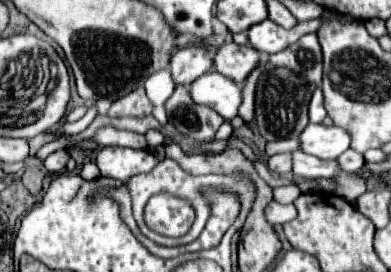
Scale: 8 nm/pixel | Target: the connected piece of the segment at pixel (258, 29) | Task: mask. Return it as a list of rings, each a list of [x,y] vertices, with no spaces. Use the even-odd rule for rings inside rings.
[[[265,19],[263,23],[257,23],[247,31],[249,43],[261,53],[281,51],[283,47],[295,43],[295,39],[299,39],[299,35],[305,35],[305,33],[307,33],[305,23],[299,23],[297,27],[287,31],[275,23],[271,23],[271,19]]]

